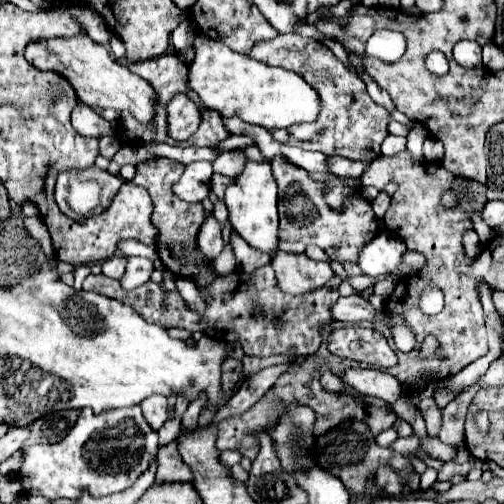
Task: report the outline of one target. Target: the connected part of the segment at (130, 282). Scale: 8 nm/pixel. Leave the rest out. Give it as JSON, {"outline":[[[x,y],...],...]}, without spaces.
{"outline":[[[139,256],[127,258],[127,272],[121,278],[123,288],[131,290],[131,288],[137,288],[137,286],[149,282],[153,268],[155,266],[153,266],[153,262],[149,258],[139,258]]]}

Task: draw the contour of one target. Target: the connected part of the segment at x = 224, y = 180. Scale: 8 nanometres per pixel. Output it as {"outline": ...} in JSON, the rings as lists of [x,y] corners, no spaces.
{"outline":[[[213,174],[213,178],[211,178],[211,190],[215,192],[215,196],[217,196],[219,200],[223,198],[223,194],[225,194],[225,188],[227,188],[227,184],[231,184],[231,180],[233,180],[233,178],[227,178],[227,176]]]}

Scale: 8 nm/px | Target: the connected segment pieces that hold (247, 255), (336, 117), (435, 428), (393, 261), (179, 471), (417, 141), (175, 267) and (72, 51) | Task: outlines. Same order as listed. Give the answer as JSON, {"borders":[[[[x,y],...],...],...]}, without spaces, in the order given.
{"borders":[[[[231,234],[232,250],[237,262],[237,270],[240,273],[247,274],[247,272],[255,272],[257,268],[265,266],[271,262],[271,256],[249,246],[241,236],[238,234]]],[[[295,32],[277,34],[271,40],[257,42],[249,50],[249,56],[263,64],[281,66],[285,70],[299,74],[307,84],[311,84],[317,90],[321,100],[319,118],[315,122],[271,130],[277,142],[285,146],[297,146],[303,150],[319,150],[329,156],[337,154],[349,160],[373,160],[381,154],[379,146],[389,134],[387,124],[391,116],[371,100],[365,82],[353,72],[349,72],[349,68],[345,68],[343,62],[339,62],[325,44],[311,38],[303,38]]],[[[427,398],[423,402],[423,408],[427,408],[427,430],[431,436],[437,436],[439,432],[439,424],[441,424],[441,410],[433,404],[431,398]]],[[[383,232],[369,240],[359,250],[359,268],[367,276],[379,276],[379,274],[391,274],[399,262],[401,254],[407,250],[401,236],[395,236],[395,232]]],[[[175,440],[161,446],[157,452],[157,484],[165,484],[165,482],[189,482],[191,472],[187,468],[187,464],[183,462],[183,458],[179,456],[177,444]]],[[[417,124],[411,132],[409,132],[409,136],[407,136],[407,150],[413,154],[413,158],[415,160],[419,160],[419,162],[423,162],[423,140],[425,140],[425,136],[427,136],[427,130],[421,126],[421,124]]],[[[151,158],[151,160],[137,164],[137,172],[135,172],[131,182],[143,186],[149,192],[149,196],[153,198],[155,210],[153,210],[151,222],[155,224],[155,228],[159,228],[159,234],[161,234],[157,250],[159,250],[163,264],[173,274],[177,274],[181,278],[183,276],[195,278],[197,286],[207,286],[207,284],[211,284],[211,280],[215,280],[215,276],[211,272],[211,266],[205,262],[205,258],[197,250],[197,232],[199,232],[201,222],[203,222],[203,206],[201,204],[189,204],[189,202],[177,198],[171,190],[173,184],[181,178],[183,168],[185,168],[183,164],[169,160],[169,158]]],[[[85,34],[31,42],[25,50],[25,58],[39,70],[57,70],[59,74],[63,74],[73,84],[79,100],[97,112],[103,112],[107,108],[113,108],[117,112],[131,112],[133,118],[141,124],[151,124],[155,118],[155,104],[159,96],[155,94],[151,84],[133,74],[129,68],[117,64],[103,44],[93,42]]]]}

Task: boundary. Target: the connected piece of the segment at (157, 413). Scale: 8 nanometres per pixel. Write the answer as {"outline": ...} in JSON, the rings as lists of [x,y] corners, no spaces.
{"outline":[[[163,394],[147,396],[139,406],[143,410],[145,420],[151,424],[151,428],[159,430],[165,424],[165,420],[167,420],[167,398]]]}

